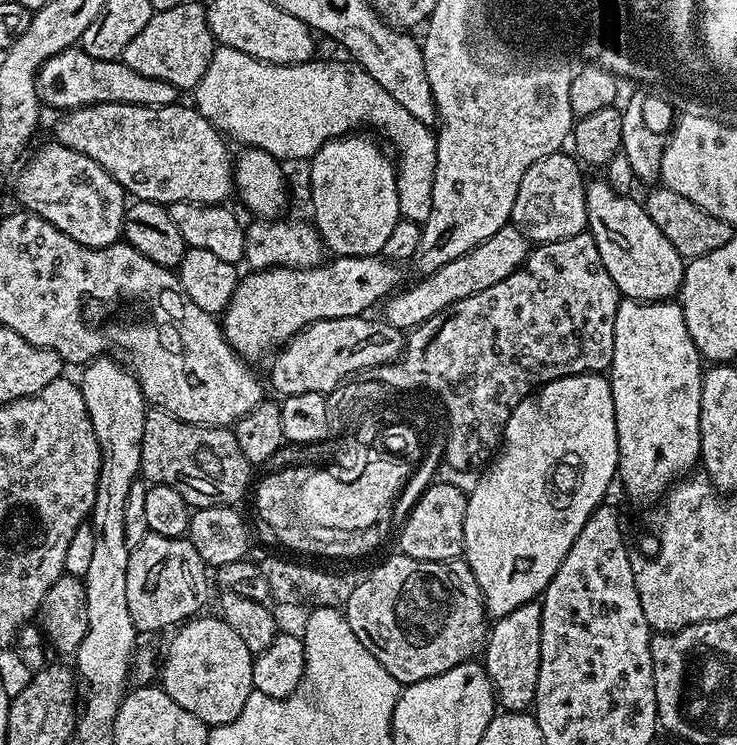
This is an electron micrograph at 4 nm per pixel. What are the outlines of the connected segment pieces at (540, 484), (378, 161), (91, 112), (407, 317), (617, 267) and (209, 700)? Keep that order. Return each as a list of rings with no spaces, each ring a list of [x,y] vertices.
[[[583,372],[581,376],[563,376],[542,384],[528,395],[510,414],[504,427],[503,441],[495,453],[494,459],[480,472],[480,481],[474,490],[468,493],[466,506],[466,526],[464,527],[464,563],[470,566],[474,578],[478,582],[480,592],[484,595],[484,611],[489,617],[499,618],[510,614],[510,610],[518,610],[518,606],[531,604],[548,587],[548,583],[556,577],[558,566],[566,558],[570,546],[574,546],[574,538],[582,534],[582,526],[594,514],[594,510],[605,503],[604,495],[608,492],[612,480],[618,476],[618,430],[614,414],[614,398],[612,397],[612,381],[607,375],[595,372]]]
[[[364,134],[339,136],[326,142],[307,165],[308,196],[312,199],[310,220],[324,240],[325,249],[336,256],[381,255],[386,238],[402,219],[393,157],[375,135],[360,135]]]
[[[177,102],[161,108],[151,108],[141,104],[91,104],[85,108],[73,108],[61,115],[64,117],[56,124],[54,140],[55,143],[65,144],[70,150],[78,150],[78,154],[86,154],[94,162],[98,162],[98,166],[102,166],[109,176],[113,176],[124,187],[125,193],[136,200],[153,200],[156,204],[165,206],[176,204],[180,200],[188,200],[192,204],[224,204],[227,201],[227,196],[231,197],[234,192],[232,164],[230,163],[230,152],[228,156],[228,148],[224,145],[225,137],[222,135],[221,129],[215,128],[203,114],[196,111],[195,107],[183,108],[182,104]]]
[[[506,226],[498,230],[498,234],[490,234],[486,242],[474,246],[462,258],[454,258],[454,262],[446,262],[442,270],[434,270],[434,274],[417,279],[417,284],[410,288],[397,291],[385,301],[385,310],[382,312],[388,324],[401,330],[415,330],[423,320],[434,318],[434,314],[444,311],[455,300],[470,298],[482,290],[490,290],[490,286],[498,286],[502,278],[510,278],[523,266],[528,259],[530,241],[515,226]]]
[[[604,178],[589,179],[584,189],[586,190],[587,231],[592,233],[594,242],[598,242],[598,254],[602,254],[602,266],[606,266],[606,274],[614,278],[614,286],[619,290],[621,297],[645,302],[671,301],[679,293],[684,281],[686,260],[671,245],[670,239],[666,238],[654,224],[645,205],[639,199],[632,200],[631,195],[615,193]]]
[[[201,614],[193,619],[185,620],[171,633],[172,641],[168,649],[162,652],[162,663],[158,668],[158,684],[166,695],[174,698],[182,710],[190,710],[194,718],[209,726],[234,722],[238,714],[242,714],[242,706],[246,706],[246,698],[254,691],[252,686],[253,652],[248,649],[246,642],[230,630],[228,623],[219,615]]]

